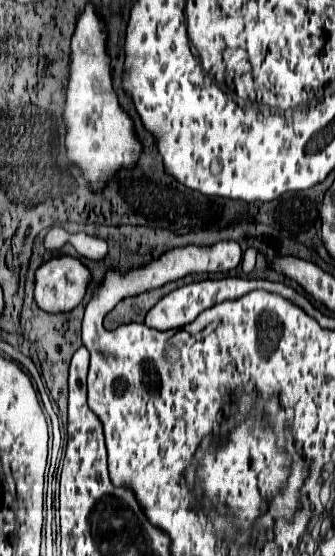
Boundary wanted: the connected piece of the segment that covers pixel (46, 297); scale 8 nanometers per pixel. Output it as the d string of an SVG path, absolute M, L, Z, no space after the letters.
M54 254L48 260L44 260L34 272L34 300L38 308L44 312L50 312L50 314L70 312L84 300L90 282L92 282L92 272L78 258Z

